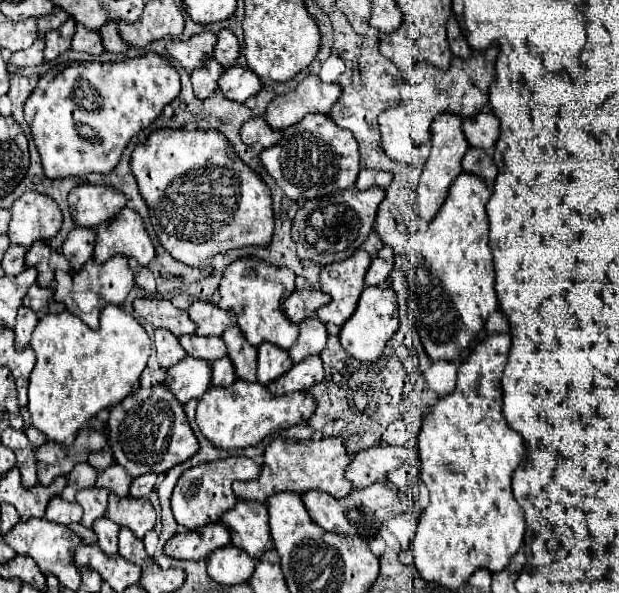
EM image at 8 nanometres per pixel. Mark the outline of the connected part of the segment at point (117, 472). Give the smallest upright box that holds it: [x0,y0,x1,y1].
[96,465,132,497]

